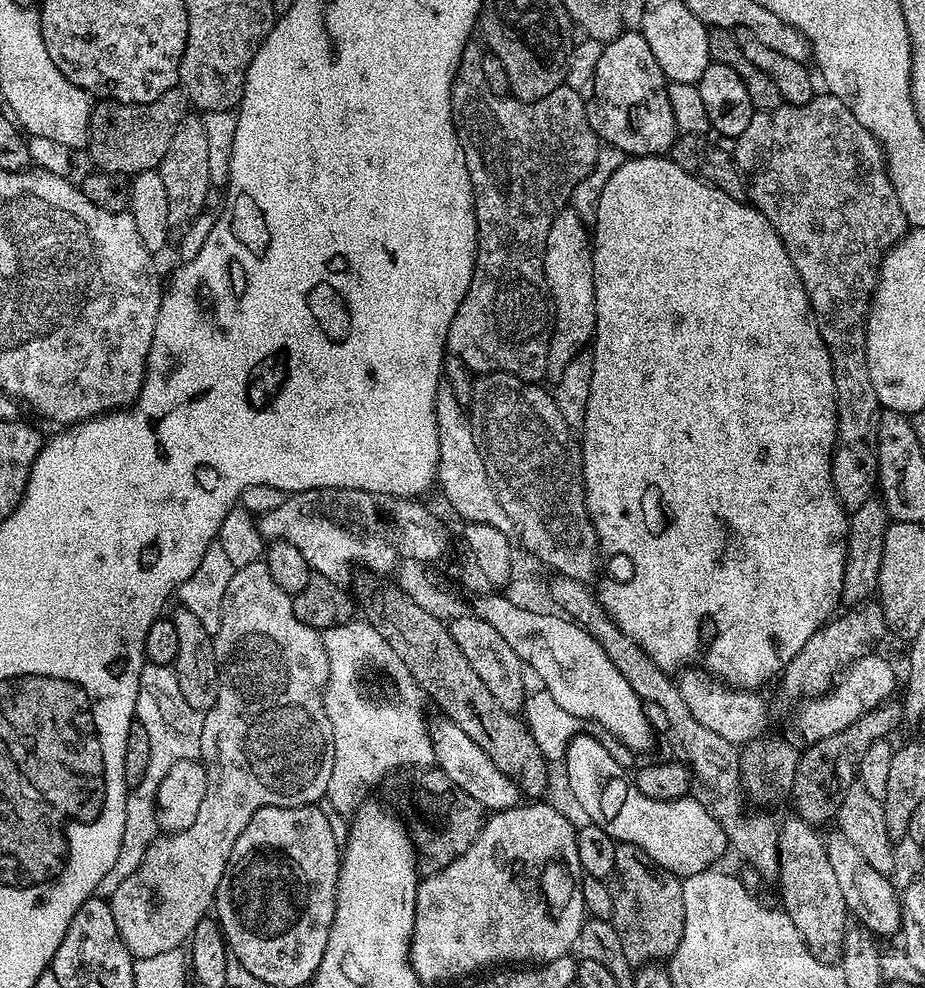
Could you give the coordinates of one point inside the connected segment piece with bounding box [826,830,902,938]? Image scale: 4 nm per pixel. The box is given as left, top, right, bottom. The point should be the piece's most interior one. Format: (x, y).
(869, 895)

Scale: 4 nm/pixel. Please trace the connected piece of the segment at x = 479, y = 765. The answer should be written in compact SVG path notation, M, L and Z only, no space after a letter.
M444 716L438 718L430 726L437 767L486 810L501 812L507 808L515 808L521 803L520 787L506 774L502 774L502 770L490 760L484 750L453 721L447 720Z

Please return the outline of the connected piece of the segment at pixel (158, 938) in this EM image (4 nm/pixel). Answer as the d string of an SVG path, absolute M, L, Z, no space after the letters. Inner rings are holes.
M263 559L233 571L230 586L226 586L220 629L212 645L220 666L220 685L218 702L202 716L199 759L206 770L206 795L198 806L198 818L186 830L157 835L146 850L146 858L142 858L142 866L110 898L118 934L136 960L183 949L194 926L209 915L230 850L234 850L234 842L238 842L238 834L246 830L250 818L263 808L302 808L323 801L334 767L334 738L323 706L328 664L321 633L297 618L292 597L270 578Z

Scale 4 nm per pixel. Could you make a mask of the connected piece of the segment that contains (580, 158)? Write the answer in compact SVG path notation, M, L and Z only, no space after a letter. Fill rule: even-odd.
M476 42L465 44L462 50L462 58L458 70L452 79L452 89L450 90L450 106L452 107L452 121L456 127L456 137L462 146L462 154L466 158L466 170L470 174L470 186L472 187L472 201L476 211L476 265L470 278L470 286L454 314L454 322L450 322L448 331L447 351L451 355L462 358L466 366L474 374L485 372L505 372L514 374L523 380L540 382L548 375L548 355L550 354L550 338L554 327L554 309L552 307L552 297L548 295L546 278L544 277L544 247L546 246L546 234L550 234L550 222L565 206L571 201L574 194L574 186L590 174L594 162L598 158L602 141L597 136L596 131L590 126L588 121L588 110L586 100L579 92L567 86L561 86L550 90L546 98L538 98L534 101L517 100L511 95L495 96L490 94L490 89L486 86L486 78L482 78L482 58L484 52L481 45Z

